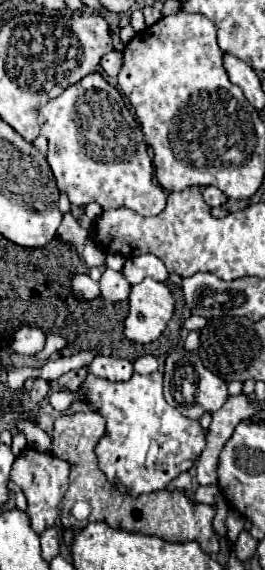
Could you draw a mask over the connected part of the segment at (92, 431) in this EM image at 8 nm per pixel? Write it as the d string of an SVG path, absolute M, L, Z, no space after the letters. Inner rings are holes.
M80 412L72 416L60 416L54 424L54 434L52 434L52 454L56 458L62 458L70 462L70 488L66 490L64 502L62 502L62 524L66 528L84 528L84 526L74 526L74 516L72 516L72 506L78 500L86 500L92 506L92 514L88 522L106 522L112 528L124 528L128 532L140 532L140 534L150 534L158 536L168 542L188 542L194 540L202 546L206 554L216 554L218 552L218 536L212 528L212 516L214 508L206 504L196 504L182 490L160 490L152 494L142 494L142 496L128 496L120 492L116 486L112 486L106 478L106 474L98 468L98 458L96 458L96 444L106 432L106 420L98 412Z

